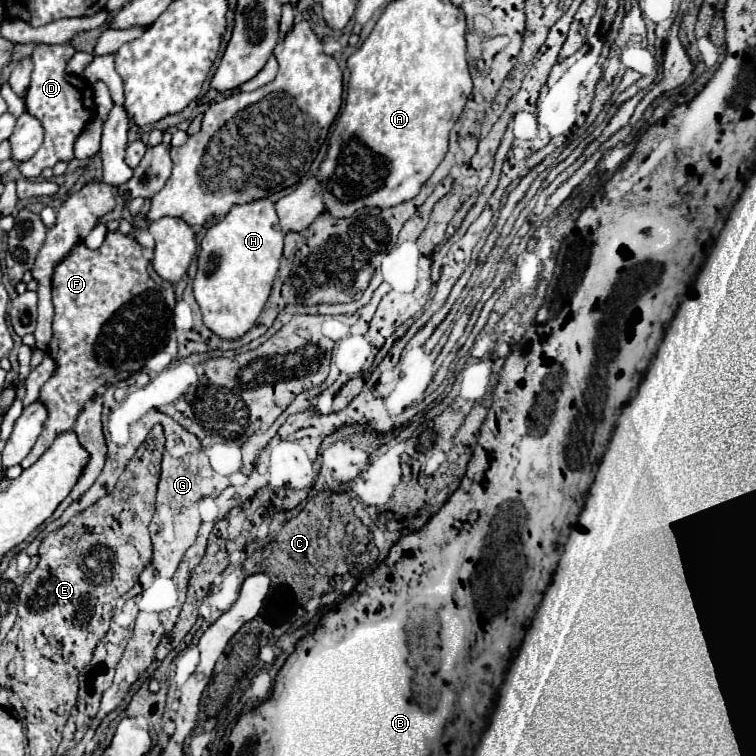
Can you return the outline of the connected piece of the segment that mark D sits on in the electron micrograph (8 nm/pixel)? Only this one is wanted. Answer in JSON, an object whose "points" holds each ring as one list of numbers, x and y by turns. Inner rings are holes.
{"points":[[71,43,63,45,37,45,31,53,33,61,33,73,31,73,31,87,25,96,25,107,29,115,41,121,45,139,43,145,37,149,37,153,19,165,21,177,33,179,37,177,45,167,53,167,59,161,71,161,73,159,73,145,85,125,95,117,95,103,93,103,93,89,91,83,85,77,69,75,65,71,65,65,73,57,75,47],[67,105,67,115,65,115]]}

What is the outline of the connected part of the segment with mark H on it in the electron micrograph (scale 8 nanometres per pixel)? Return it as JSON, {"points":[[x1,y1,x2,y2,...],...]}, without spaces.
{"points":[[259,199,235,205,201,241,193,291,205,325,221,339,243,337,255,325,269,299,285,239,285,233,275,231,275,223,277,213,273,201]]}

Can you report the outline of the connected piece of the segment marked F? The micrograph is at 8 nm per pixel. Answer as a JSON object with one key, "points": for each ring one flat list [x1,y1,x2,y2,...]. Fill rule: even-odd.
{"points":[[115,231,107,233,99,249,77,243,53,269,55,319,49,355,57,367,37,397,47,409,47,421,31,453,21,461,23,469,51,447,55,435,75,427,77,415,99,387,141,371,145,361,167,345,173,331,175,291,153,271,151,261,153,249]]}

